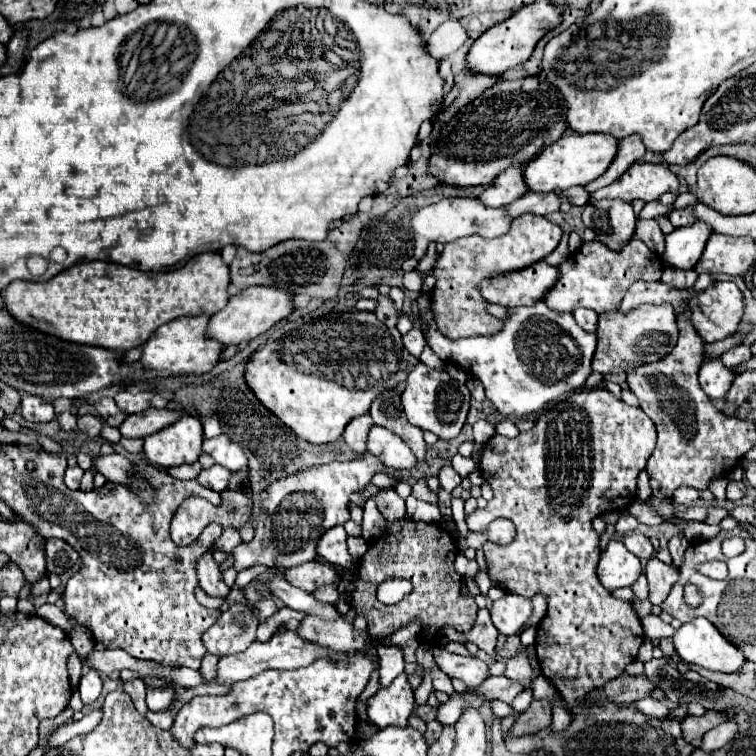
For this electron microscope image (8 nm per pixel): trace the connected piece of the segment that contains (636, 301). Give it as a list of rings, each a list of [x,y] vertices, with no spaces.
[[[637,281],[623,297],[621,301],[621,313],[629,313],[631,309],[643,305],[643,303],[671,303],[675,307],[675,313],[681,311],[683,303],[687,301],[687,291],[675,291],[673,287],[667,287],[665,283],[649,283],[649,281]]]

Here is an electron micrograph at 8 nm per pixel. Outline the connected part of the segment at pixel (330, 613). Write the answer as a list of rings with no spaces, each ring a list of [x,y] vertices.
[[[275,575],[271,581],[269,581],[269,589],[275,597],[279,597],[287,607],[295,609],[295,611],[301,611],[305,613],[307,617],[319,617],[323,621],[335,621],[339,619],[339,611],[329,605],[329,603],[321,603],[317,601],[311,593],[303,591],[303,589],[297,589],[293,587],[291,583],[285,581],[283,575]]]

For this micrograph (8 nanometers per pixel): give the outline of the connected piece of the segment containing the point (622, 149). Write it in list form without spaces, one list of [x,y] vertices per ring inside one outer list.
[[[629,135],[629,137],[621,139],[621,141],[619,141],[619,147],[617,147],[617,155],[615,155],[615,159],[611,161],[609,169],[607,169],[601,177],[597,177],[595,181],[587,183],[587,185],[585,185],[585,191],[587,191],[587,193],[593,193],[593,191],[597,191],[597,189],[601,189],[601,187],[605,187],[605,185],[609,185],[609,183],[613,183],[613,181],[619,179],[635,161],[639,161],[643,155],[645,155],[645,145],[641,145],[641,139],[639,139],[639,137]]]

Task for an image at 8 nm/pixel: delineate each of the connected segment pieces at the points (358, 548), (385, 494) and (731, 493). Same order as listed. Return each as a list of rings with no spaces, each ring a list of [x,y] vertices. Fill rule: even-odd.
[[[347,537],[347,545],[349,545],[349,553],[359,555],[359,557],[367,549],[367,541],[363,537]]]
[[[383,489],[377,495],[377,507],[383,516],[405,516],[406,504],[395,489]]]
[[[729,481],[727,483],[727,499],[737,501],[741,497],[745,497],[745,483],[743,481]]]

